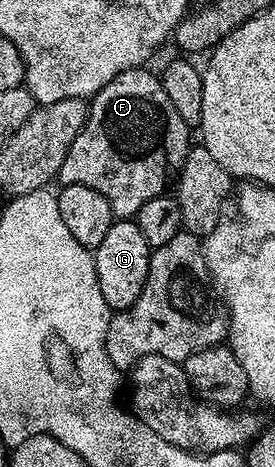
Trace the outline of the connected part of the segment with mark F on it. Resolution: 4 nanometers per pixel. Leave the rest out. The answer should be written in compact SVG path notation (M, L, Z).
M149 68L129 69L112 83L108 83L100 92L95 93L88 105L86 122L76 135L76 143L68 147L68 155L64 155L64 163L56 178L59 186L83 185L92 187L92 191L100 191L104 199L108 199L110 210L115 218L137 218L140 207L148 203L148 199L156 199L167 192L166 184L181 169L188 151L192 148L190 141L191 126L180 119L176 107L168 100L157 72L149 73Z

